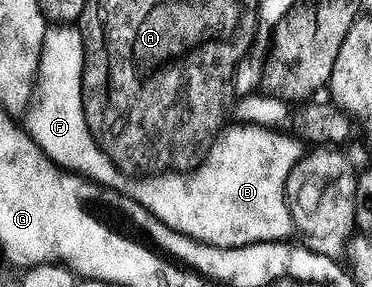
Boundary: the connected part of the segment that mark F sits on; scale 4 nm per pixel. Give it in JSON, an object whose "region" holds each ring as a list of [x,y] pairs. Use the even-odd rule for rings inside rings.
{"region":[[[51,27],[44,37],[43,54],[40,55],[40,65],[37,78],[37,88],[34,100],[25,114],[25,128],[33,140],[40,145],[41,151],[51,158],[60,169],[68,170],[86,177],[92,181],[94,177],[103,177],[103,173],[111,173],[114,162],[104,153],[87,122],[85,107],[83,106],[83,72],[86,65],[86,49],[82,35],[75,27]]]}

